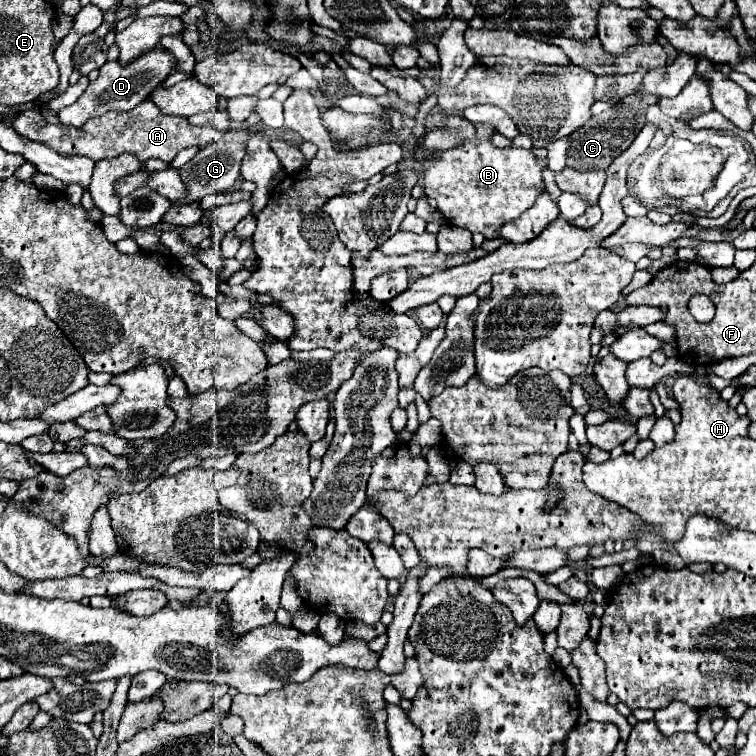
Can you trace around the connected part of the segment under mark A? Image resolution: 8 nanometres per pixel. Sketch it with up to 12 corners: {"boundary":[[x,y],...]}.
{"boundary":[[150,99],[82,127],[20,111],[12,127],[64,155],[170,163],[222,139]]}

